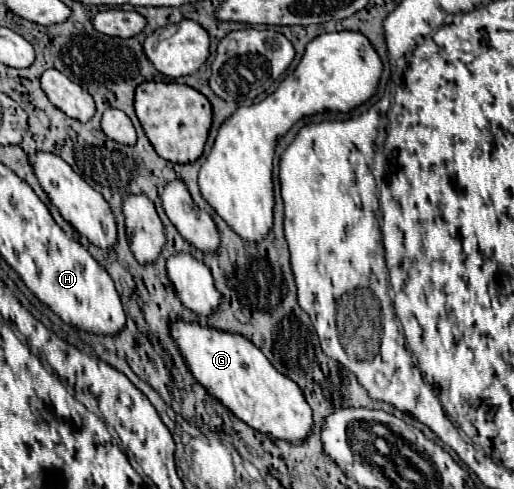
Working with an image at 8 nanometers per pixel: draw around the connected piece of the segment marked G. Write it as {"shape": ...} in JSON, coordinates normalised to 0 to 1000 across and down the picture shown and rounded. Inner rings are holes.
{"shape":[[[340,658],[333,667],[333,687],[383,781],[399,789],[414,814],[434,822],[461,855],[504,883],[566,908],[589,908],[605,892],[609,838],[597,830],[586,793],[554,765],[543,765],[543,757],[527,748],[519,728],[492,699],[465,683],[360,658]]]}

